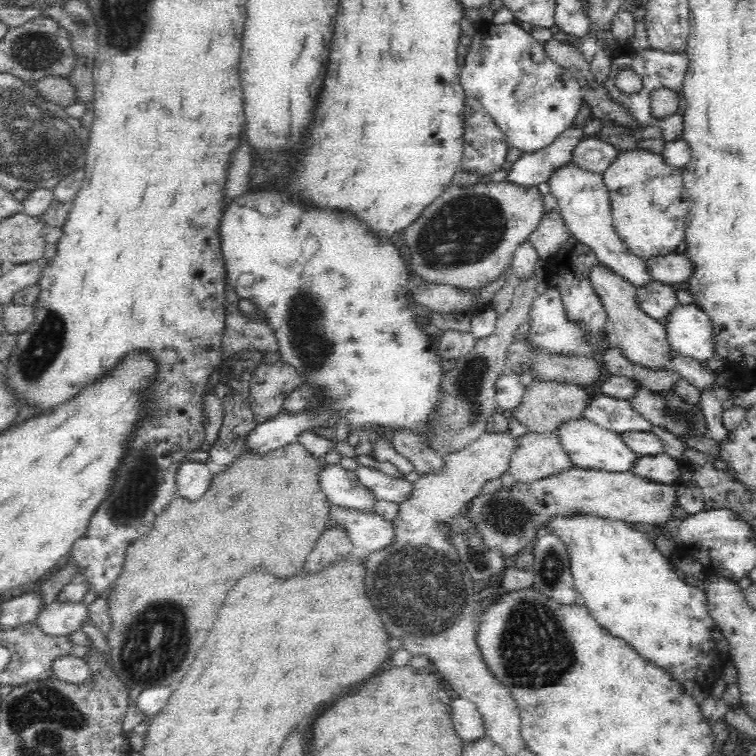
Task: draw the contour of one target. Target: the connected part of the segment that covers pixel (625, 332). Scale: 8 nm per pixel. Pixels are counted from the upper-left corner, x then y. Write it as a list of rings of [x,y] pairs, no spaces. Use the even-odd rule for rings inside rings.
[[[604,265],[594,267],[589,276],[592,281],[592,289],[600,297],[600,301],[608,313],[608,321],[613,324],[621,354],[635,365],[644,366],[647,369],[671,368],[672,360],[677,355],[672,352],[668,330],[664,324],[650,318],[646,312],[642,311],[642,307],[638,305],[638,289]]]

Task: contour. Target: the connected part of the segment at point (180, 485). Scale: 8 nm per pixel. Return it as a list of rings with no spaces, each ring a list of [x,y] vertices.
[[[181,462],[175,474],[176,494],[190,500],[200,498],[208,490],[212,479],[213,476],[207,464],[203,462]]]

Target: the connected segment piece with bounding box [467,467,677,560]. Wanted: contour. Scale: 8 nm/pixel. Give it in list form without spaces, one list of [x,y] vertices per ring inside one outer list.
[[[574,467],[564,473],[560,473],[529,485],[516,483],[509,491],[502,487],[497,493],[480,494],[472,499],[468,505],[471,521],[476,525],[478,532],[489,548],[499,548],[508,560],[516,555],[534,538],[540,535],[546,520],[554,514],[596,514],[602,518],[622,519],[624,522],[640,522],[640,524],[652,524],[654,527],[668,525],[674,520],[672,508],[676,504],[676,490],[674,484],[654,482],[642,478],[631,470],[621,473],[609,473],[601,470],[581,469]]]

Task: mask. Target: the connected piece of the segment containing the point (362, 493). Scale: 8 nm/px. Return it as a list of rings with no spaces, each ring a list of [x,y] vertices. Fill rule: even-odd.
[[[326,464],[320,481],[331,505],[348,510],[375,512],[377,496],[359,481],[354,471],[346,470],[339,464]]]

